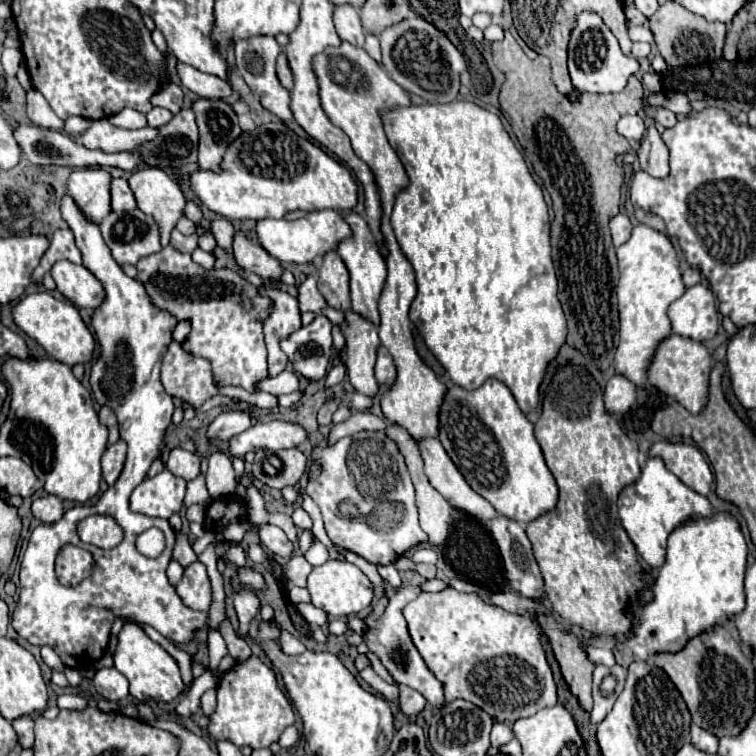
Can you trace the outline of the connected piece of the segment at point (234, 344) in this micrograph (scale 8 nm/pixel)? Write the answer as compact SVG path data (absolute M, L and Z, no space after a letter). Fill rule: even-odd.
M166 246L162 252L138 262L138 280L144 284L152 304L172 314L178 322L190 322L190 334L182 348L192 356L210 360L216 386L240 386L258 392L258 382L268 376L267 349L262 324L272 312L272 300L260 296L244 276L232 268L206 270L188 252Z

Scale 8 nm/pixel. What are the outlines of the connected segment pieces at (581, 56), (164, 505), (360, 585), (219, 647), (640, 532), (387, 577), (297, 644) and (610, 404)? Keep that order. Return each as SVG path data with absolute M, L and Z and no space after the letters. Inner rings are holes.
M584 10L576 16L576 26L572 28L568 42L568 70L576 90L580 92L622 92L628 78L640 74L640 64L636 58L626 56L620 50L616 36L604 26L598 14Z
M164 470L154 478L146 478L130 498L130 508L152 518L170 518L182 508L186 480Z
M328 560L322 566L316 566L310 576L308 576L308 592L312 596L312 604L316 608L322 608L328 612L332 618L348 616L348 614L358 614L366 610L374 598L374 586L368 580L368 576L354 564L346 560Z
M214 630L214 632L208 634L208 650L210 650L210 668L212 668L214 678L218 680L218 678L220 678L218 664L220 664L220 660L228 654L228 650L226 650L226 642L224 642L224 638L222 638L220 632Z
M648 456L640 478L632 484L628 484L620 496L618 496L618 514L620 514L620 522L626 528L632 544L636 546L638 554L652 566L652 568L660 568L664 564L664 556L666 556L666 538L670 536L670 532L680 526L682 522L686 522L688 518L694 516L710 516L712 514L712 504L708 502L706 496L694 492L692 488L688 488L686 484L680 482L680 478L676 478L666 466L664 460L660 456Z
M394 564L378 566L378 572L382 574L384 582L386 582L390 588L398 588L398 586L400 586L400 574L398 574L398 570L394 568Z
M286 630L281 632L280 643L286 654L302 654L306 650L306 646Z
M614 374L604 388L604 402L612 414L624 414L630 410L638 394L638 386L622 374Z

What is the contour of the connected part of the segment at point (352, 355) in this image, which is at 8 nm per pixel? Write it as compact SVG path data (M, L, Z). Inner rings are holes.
M350 310L344 316L340 330L346 338L346 368L354 390L374 396L378 392L378 382L374 378L376 348L380 346L378 328L362 314Z

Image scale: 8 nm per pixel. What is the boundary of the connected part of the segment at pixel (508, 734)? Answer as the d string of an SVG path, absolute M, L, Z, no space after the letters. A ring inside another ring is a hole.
M496 722L494 724L494 728L492 728L492 746L504 746L512 738L514 738L514 734L512 734L512 728L510 726L506 726L502 722Z

